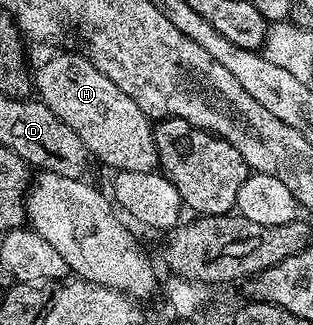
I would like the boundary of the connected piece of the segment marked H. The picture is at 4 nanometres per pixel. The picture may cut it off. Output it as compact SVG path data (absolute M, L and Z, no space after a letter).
M58 54L55 58L47 57L42 67L36 70L36 94L51 112L73 132L87 151L94 154L114 172L150 172L159 169L158 149L154 143L154 126L146 113L119 86L112 84L104 72L100 72L89 57L78 54Z

